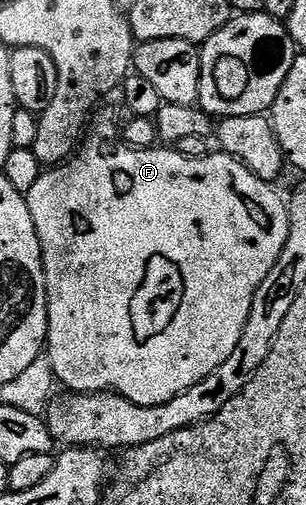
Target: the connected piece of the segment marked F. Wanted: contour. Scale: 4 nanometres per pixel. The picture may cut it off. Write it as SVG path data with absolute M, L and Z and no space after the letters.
M99 116L91 121L87 129L82 150L77 151L66 166L52 166L41 171L26 193L30 218L34 218L34 230L42 250L48 295L46 354L57 381L61 385L65 384L65 389L74 392L114 392L138 406L158 406L170 402L178 394L214 374L214 370L218 370L218 366L222 366L222 362L234 354L234 346L242 342L242 334L250 318L250 306L254 306L254 294L258 294L258 286L266 282L266 274L274 270L286 246L288 205L285 197L280 197L269 181L255 176L233 156L209 154L202 158L186 158L186 154L168 146L133 148L122 139L121 129L115 119L112 121L108 116Z

